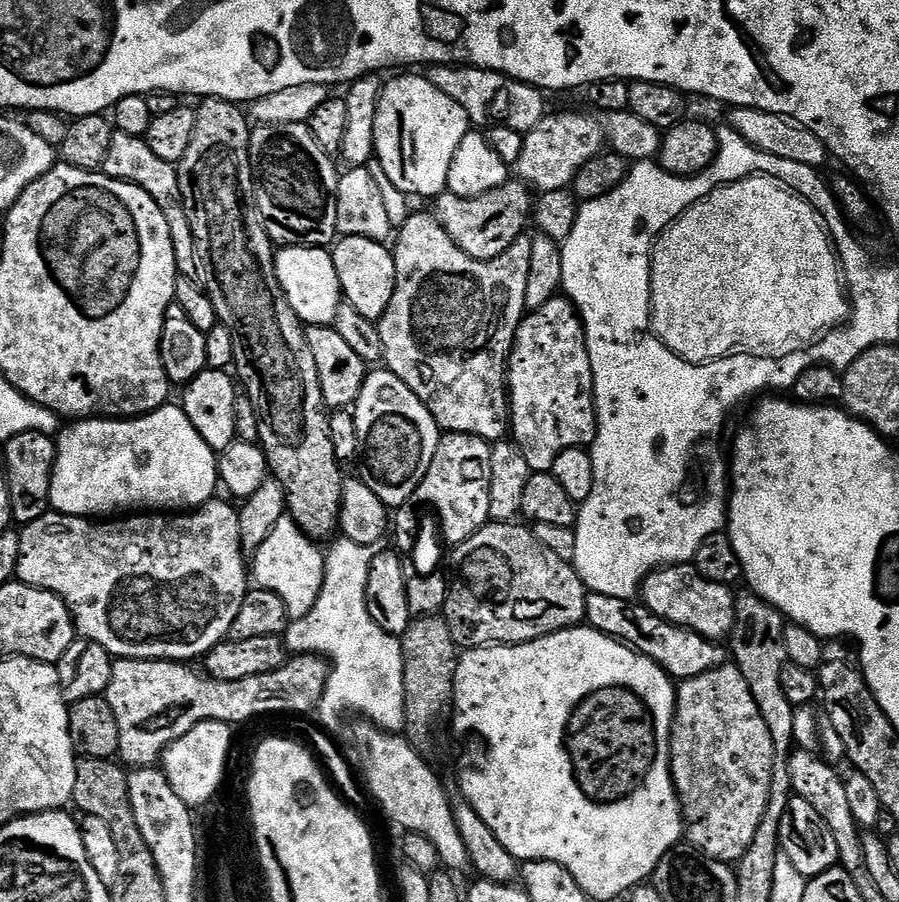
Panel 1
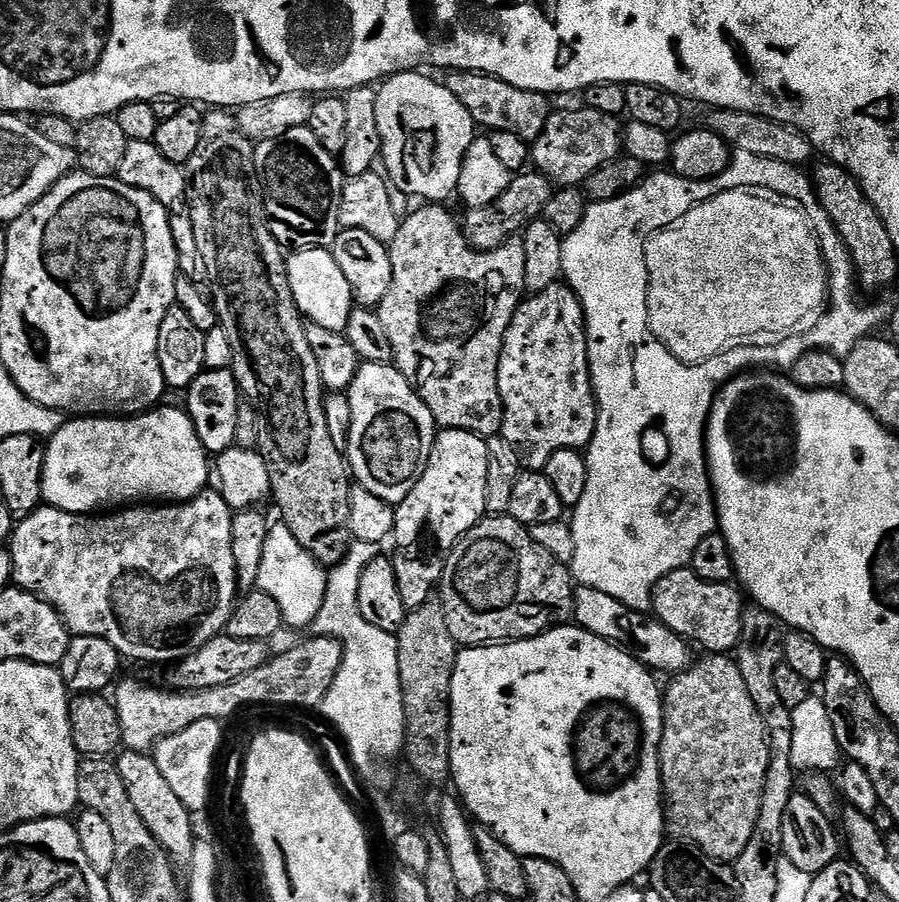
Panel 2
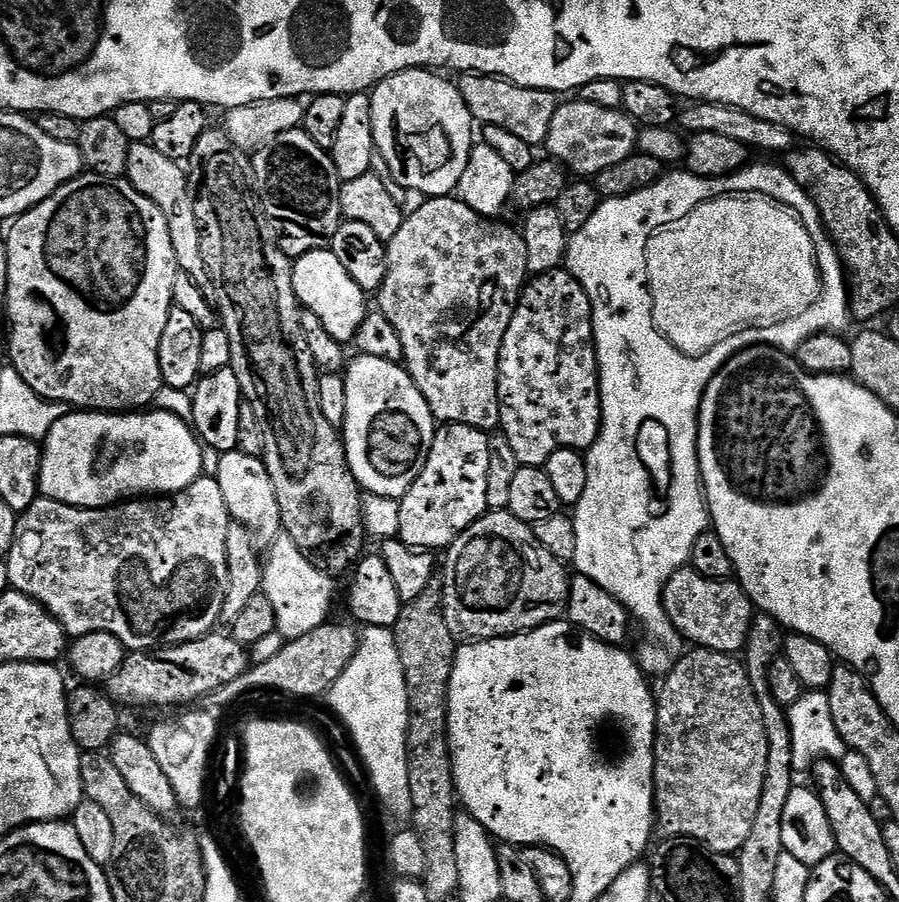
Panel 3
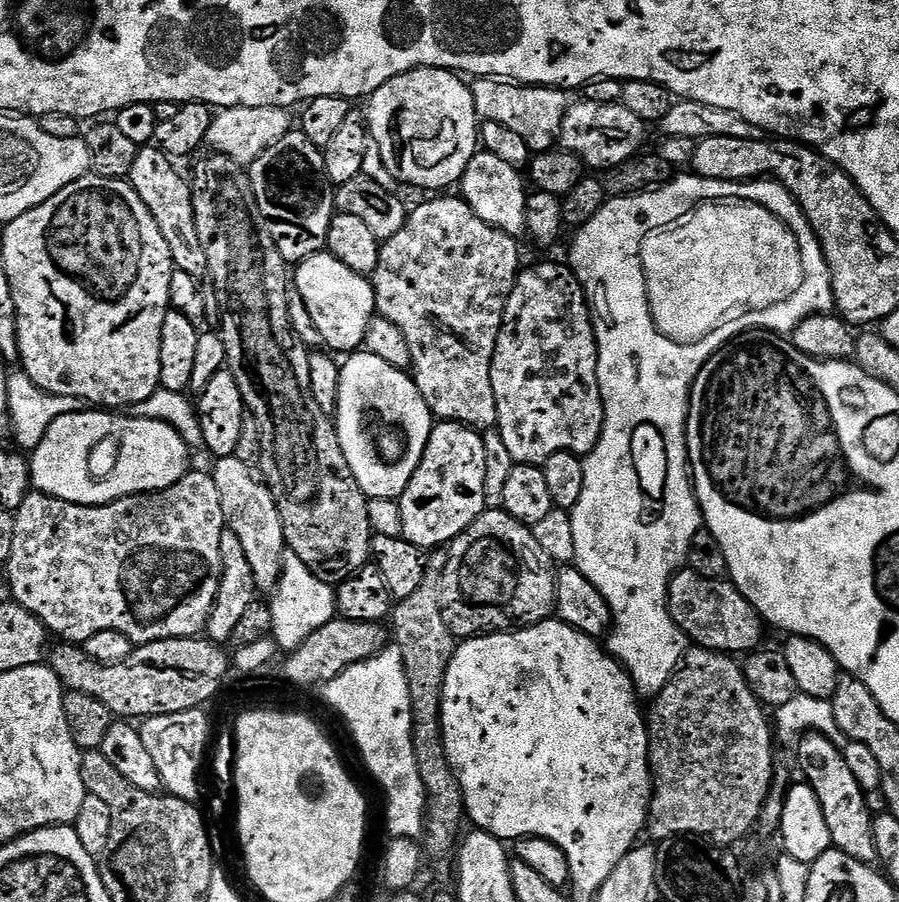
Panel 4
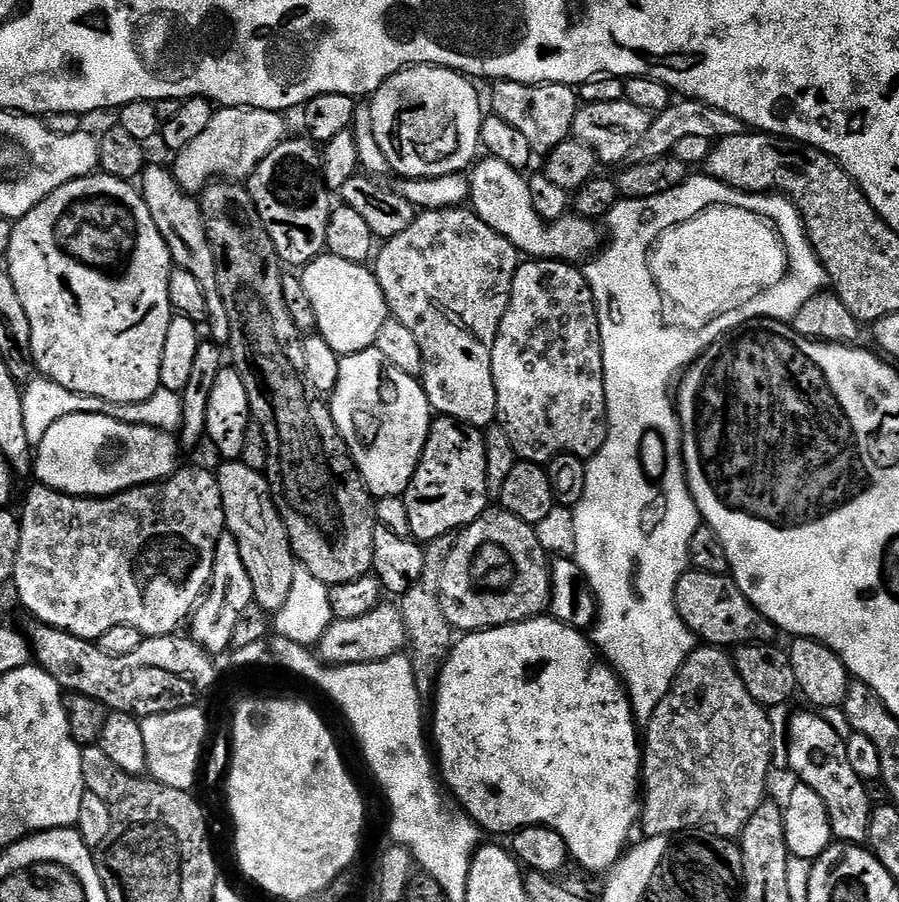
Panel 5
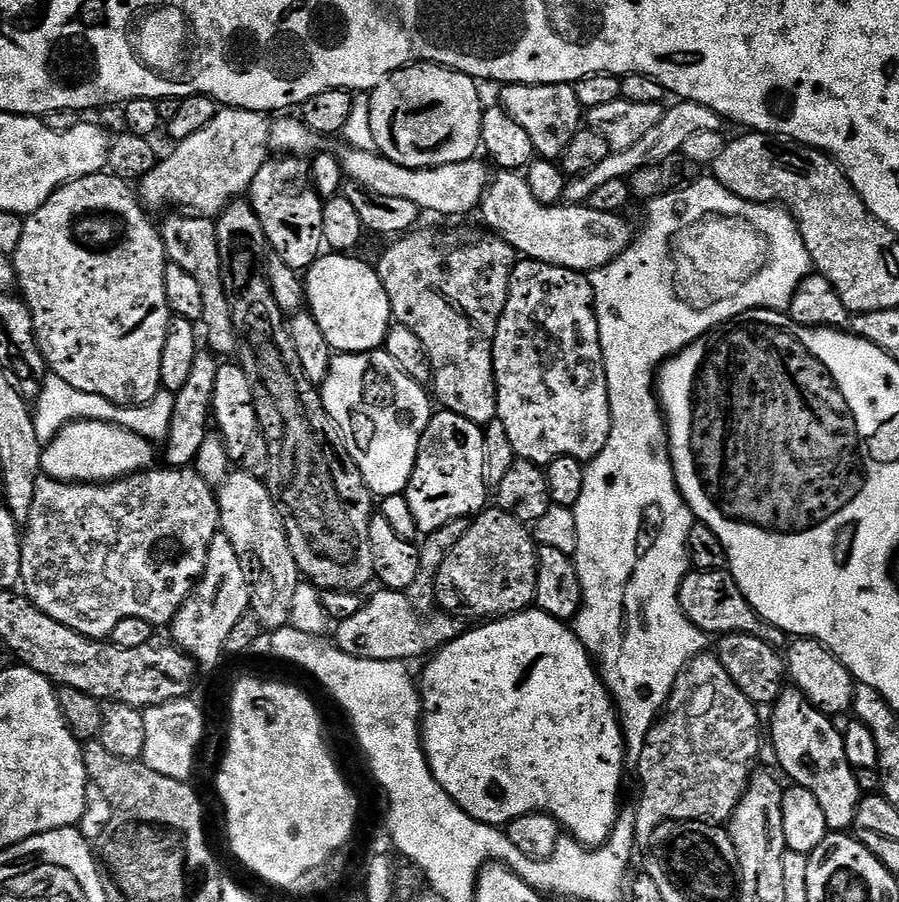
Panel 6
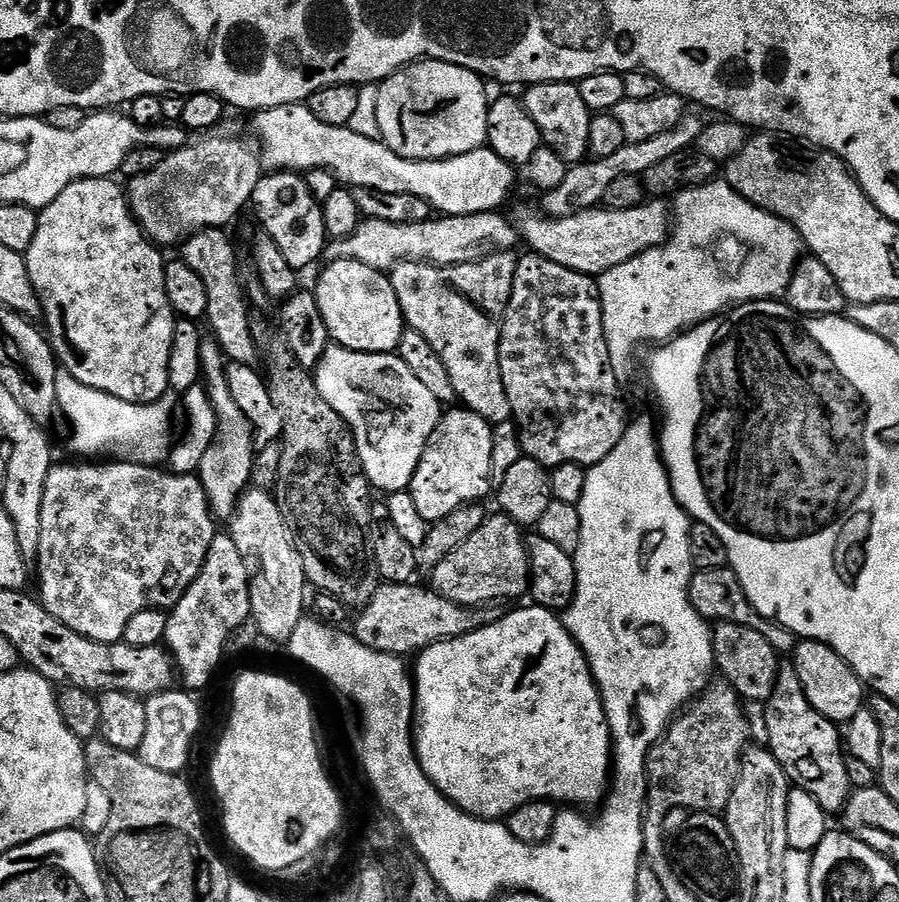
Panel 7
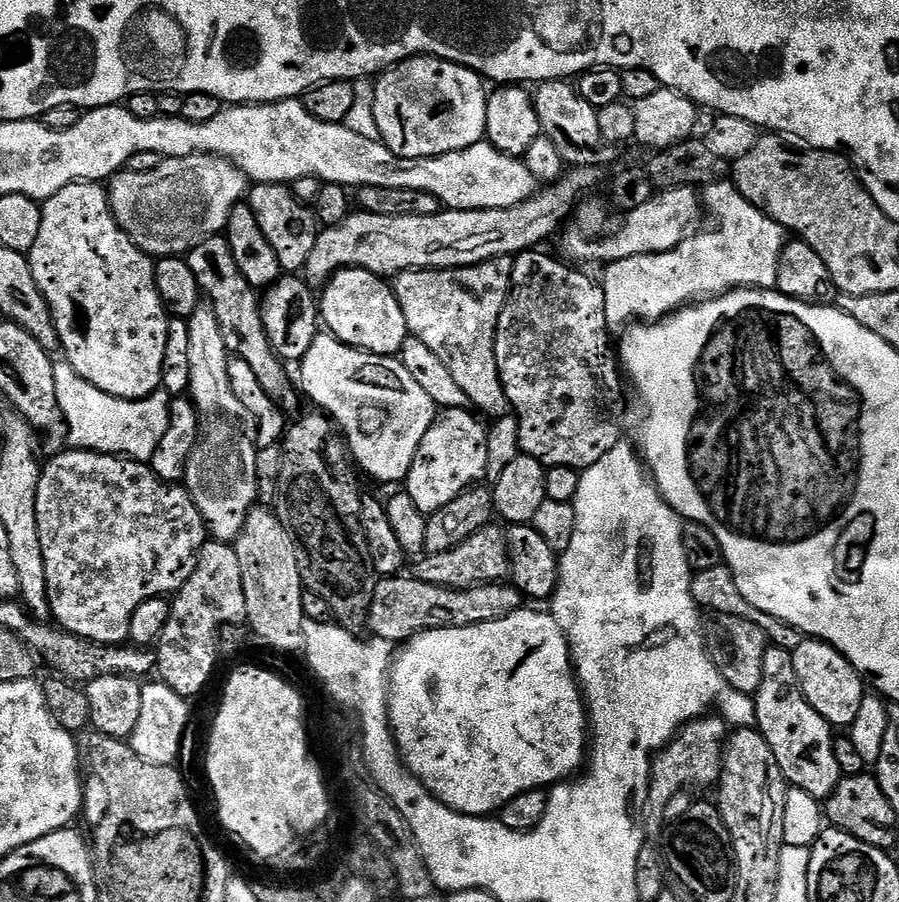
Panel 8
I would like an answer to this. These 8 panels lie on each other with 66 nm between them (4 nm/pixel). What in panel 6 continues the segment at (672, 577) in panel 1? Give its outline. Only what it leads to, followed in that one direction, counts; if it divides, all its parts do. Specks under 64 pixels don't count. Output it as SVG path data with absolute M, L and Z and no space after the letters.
M727 570L723 572L689 571L680 587L680 605L686 618L690 618L694 626L701 628L705 634L712 635L713 632L713 637L728 636L732 632L750 634L754 638L762 638L762 642L766 642L771 648L777 650L783 649L789 643L790 637L787 632L766 622L754 610L754 606L746 602L742 590L738 590L738 582Z

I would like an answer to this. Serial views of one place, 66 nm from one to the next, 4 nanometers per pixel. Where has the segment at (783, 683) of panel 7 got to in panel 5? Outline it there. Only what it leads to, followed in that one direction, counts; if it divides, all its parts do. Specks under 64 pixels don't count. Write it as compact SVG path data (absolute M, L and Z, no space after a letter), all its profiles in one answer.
M807 711L798 713L788 724L788 764L797 776L795 779L814 790L814 794L826 802L833 837L846 844L863 845L868 840L874 807L873 801L868 801L865 781L860 780L850 767L850 762L846 762L845 737L836 733L830 721L820 717L823 715Z

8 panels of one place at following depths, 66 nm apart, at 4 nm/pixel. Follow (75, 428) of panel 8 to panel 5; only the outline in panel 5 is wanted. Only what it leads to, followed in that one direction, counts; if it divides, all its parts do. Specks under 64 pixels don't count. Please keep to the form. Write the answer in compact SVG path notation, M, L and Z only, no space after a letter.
M43 378L33 379L28 387L23 389L22 418L26 418L26 438L30 438L33 446L40 444L42 438L46 438L46 430L50 430L50 426L54 426L54 422L58 422L58 418L66 418L70 414L79 412L89 412L90 414L100 412L103 416L109 416L127 424L160 428L164 432L173 434L179 433L180 424L184 420L182 418L182 402L180 401L181 393L162 387L150 398L146 398L146 402L137 404L111 404L102 398L71 392L66 390L66 386L58 386L58 382Z

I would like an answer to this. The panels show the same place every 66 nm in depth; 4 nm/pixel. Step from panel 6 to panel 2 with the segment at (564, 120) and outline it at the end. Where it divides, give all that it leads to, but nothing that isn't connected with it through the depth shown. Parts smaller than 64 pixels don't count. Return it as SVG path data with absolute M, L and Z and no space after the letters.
M479 72L447 73L446 83L450 94L470 110L470 118L481 129L488 128L492 132L509 132L518 134L518 138L529 142L536 140L542 134L548 117L552 115L553 105L548 105L549 97L543 92L531 92L510 86L497 76L481 76Z

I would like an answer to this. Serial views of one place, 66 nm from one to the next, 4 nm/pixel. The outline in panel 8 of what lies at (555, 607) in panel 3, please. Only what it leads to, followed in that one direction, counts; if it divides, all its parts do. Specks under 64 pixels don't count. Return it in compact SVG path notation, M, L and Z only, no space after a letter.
M493 522L466 538L466 542L445 552L425 555L413 564L416 565L413 566L411 575L415 579L443 588L474 588L477 584L499 584L509 579L512 570L512 559L508 556L508 534L499 523Z

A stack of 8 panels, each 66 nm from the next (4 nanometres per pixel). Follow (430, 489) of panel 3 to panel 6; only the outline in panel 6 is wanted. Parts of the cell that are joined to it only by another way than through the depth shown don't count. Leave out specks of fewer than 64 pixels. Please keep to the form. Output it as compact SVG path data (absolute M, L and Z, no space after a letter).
M447 410L433 415L420 439L418 458L406 489L410 514L414 514L421 533L438 530L446 522L468 520L484 511L490 500L484 466L485 443L486 432L481 425Z

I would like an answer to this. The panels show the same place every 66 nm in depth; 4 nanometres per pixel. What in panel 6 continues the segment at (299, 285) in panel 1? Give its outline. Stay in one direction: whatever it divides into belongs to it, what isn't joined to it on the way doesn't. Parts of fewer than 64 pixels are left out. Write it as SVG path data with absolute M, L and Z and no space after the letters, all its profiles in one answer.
M322 254L306 270L306 308L322 326L322 334L333 353L375 352L383 349L388 329L394 323L390 298L383 289L375 267L364 260L355 260L352 254Z

